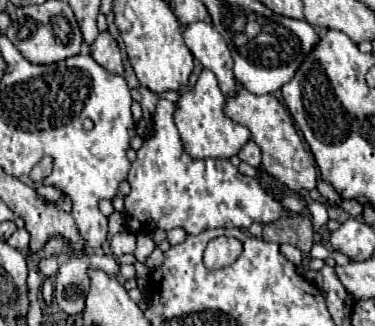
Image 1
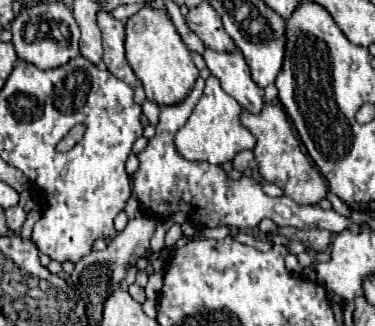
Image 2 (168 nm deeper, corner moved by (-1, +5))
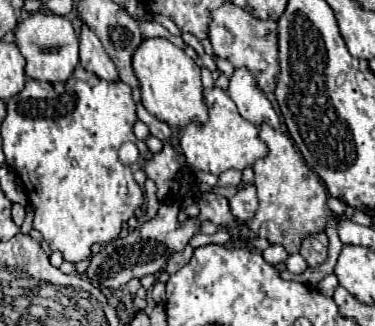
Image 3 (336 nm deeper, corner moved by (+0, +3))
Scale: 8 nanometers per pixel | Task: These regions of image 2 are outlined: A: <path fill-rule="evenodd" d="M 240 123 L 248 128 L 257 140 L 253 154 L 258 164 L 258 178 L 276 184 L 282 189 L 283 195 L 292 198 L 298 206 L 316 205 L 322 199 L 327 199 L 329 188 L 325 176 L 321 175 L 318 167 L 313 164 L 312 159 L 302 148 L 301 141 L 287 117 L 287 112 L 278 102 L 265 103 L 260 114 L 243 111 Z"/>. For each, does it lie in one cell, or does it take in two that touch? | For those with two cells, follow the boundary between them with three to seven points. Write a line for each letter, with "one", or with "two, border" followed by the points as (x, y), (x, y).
A: one

